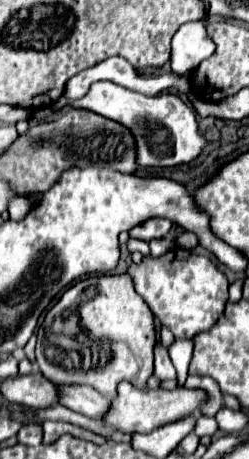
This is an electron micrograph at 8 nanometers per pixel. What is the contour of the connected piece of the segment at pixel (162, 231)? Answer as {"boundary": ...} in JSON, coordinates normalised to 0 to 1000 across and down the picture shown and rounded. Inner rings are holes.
{"boundary":[[[598,477],[598,481],[534,495],[518,503],[518,512],[542,516],[542,521],[606,525],[606,521],[655,521],[655,516],[671,516],[679,503],[687,503],[687,481],[671,481],[671,477]]]}

